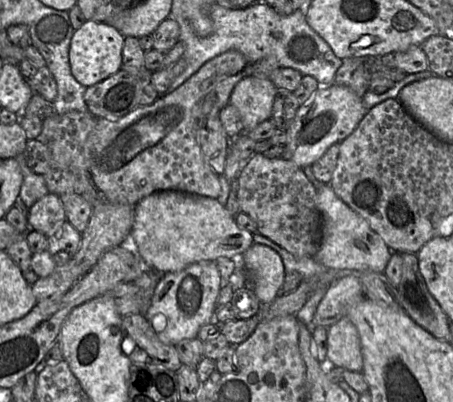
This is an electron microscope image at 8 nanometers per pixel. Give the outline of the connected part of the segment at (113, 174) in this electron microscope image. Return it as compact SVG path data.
M228 50L206 62L197 73L170 93L161 95L153 104L137 106L126 116L117 120L99 118L89 135L93 153L91 174L101 196L115 204L136 206L144 197L158 191L173 190L217 199L221 193L218 175L205 162L196 139L196 128L202 117L205 100L216 101L222 108L230 100L232 88L248 74L246 57L238 50Z

